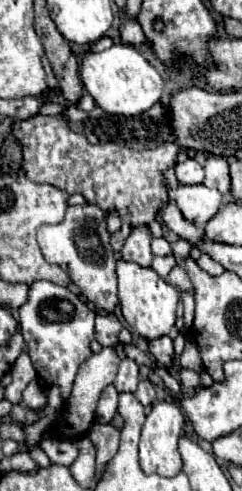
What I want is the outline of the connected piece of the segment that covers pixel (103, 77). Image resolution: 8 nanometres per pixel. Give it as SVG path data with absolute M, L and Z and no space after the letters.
M114 43L110 49L100 53L86 53L80 65L80 79L84 83L84 89L94 97L98 107L110 111L112 115L126 117L138 115L150 109L154 103L158 103L164 87L162 77L146 61L146 57L134 47L128 47L126 43Z

